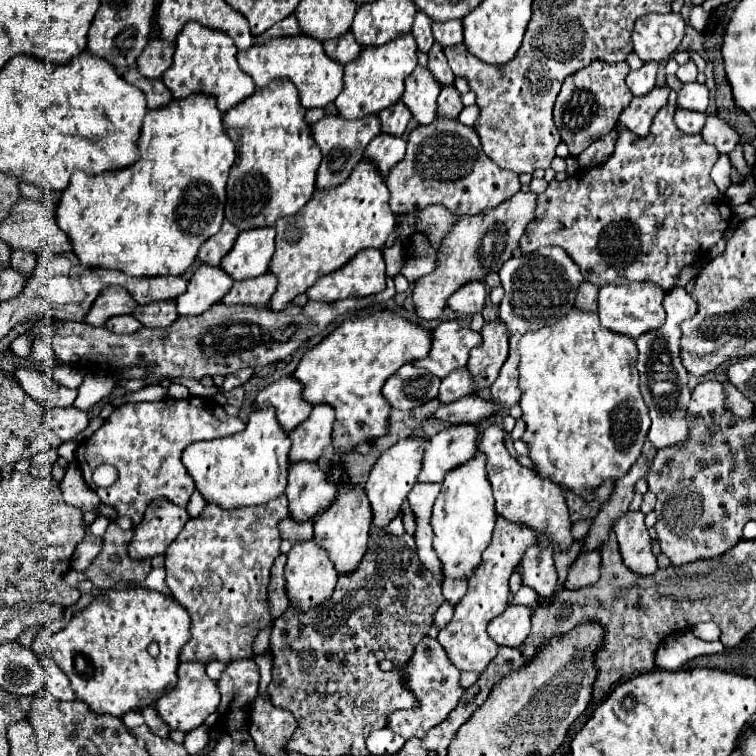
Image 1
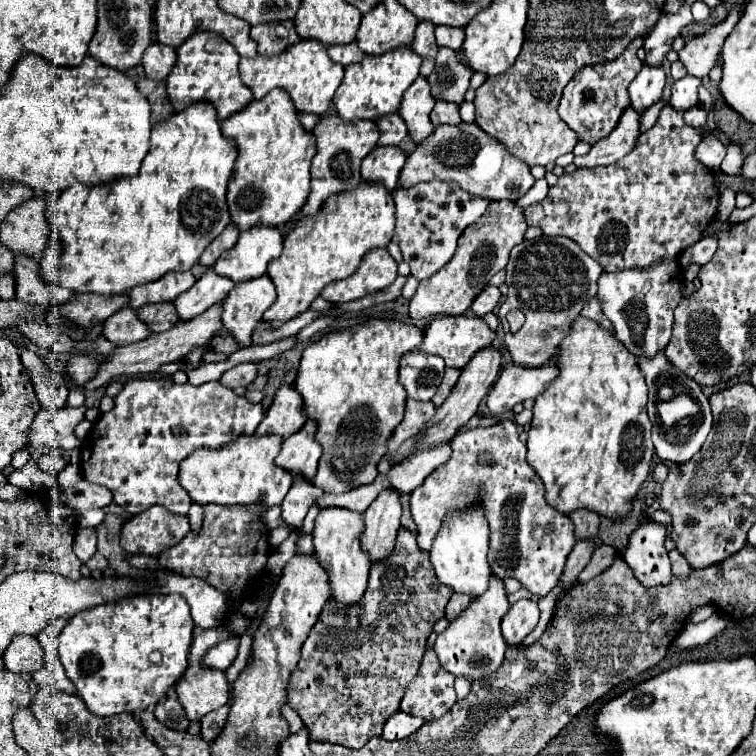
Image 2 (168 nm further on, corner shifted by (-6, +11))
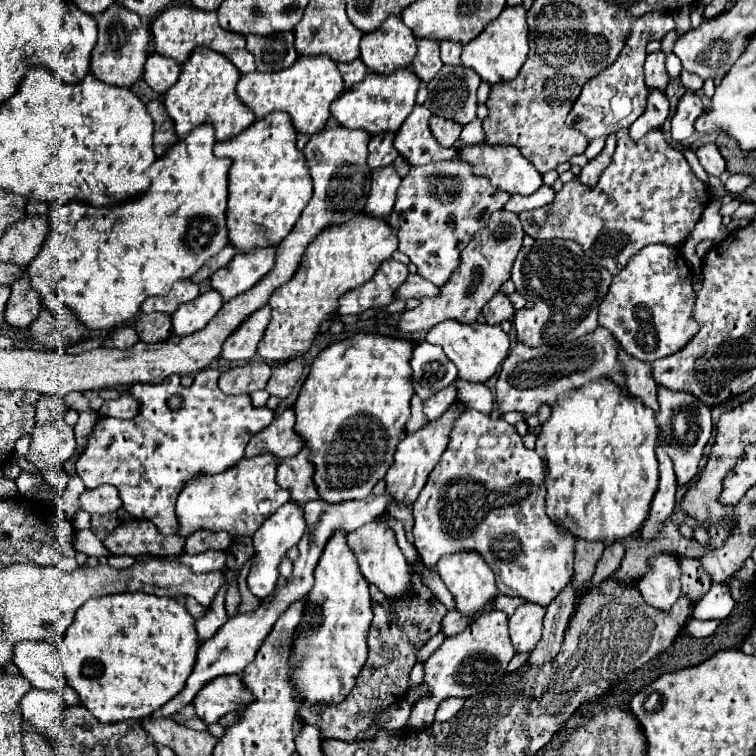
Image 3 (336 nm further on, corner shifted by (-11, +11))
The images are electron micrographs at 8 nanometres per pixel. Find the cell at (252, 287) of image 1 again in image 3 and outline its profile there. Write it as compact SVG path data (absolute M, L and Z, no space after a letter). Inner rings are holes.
M270 306L260 308L254 312L226 342L222 348L220 358L234 362L234 360L250 360L256 356L256 346L264 336L266 326L270 324Z

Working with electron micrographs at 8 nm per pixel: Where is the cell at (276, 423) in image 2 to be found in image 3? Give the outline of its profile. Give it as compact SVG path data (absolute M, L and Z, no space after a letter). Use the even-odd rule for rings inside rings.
M288 408L284 414L276 416L274 422L264 428L264 432L256 434L244 452L246 458L258 454L272 454L278 460L286 460L296 456L302 450L302 438L294 432L294 410Z

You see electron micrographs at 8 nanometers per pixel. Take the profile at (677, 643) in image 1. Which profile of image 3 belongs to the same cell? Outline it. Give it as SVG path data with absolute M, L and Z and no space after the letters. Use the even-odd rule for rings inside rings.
M690 618L688 624L684 626L684 632L692 638L706 638L710 636L714 630L716 630L718 622L716 620L696 620L696 618Z

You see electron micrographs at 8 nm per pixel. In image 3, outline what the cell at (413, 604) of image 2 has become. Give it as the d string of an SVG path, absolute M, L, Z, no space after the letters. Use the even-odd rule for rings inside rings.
M412 566L412 590L416 592L414 598L398 600L398 602L388 602L376 586L370 588L370 598L372 598L372 610L374 610L374 620L370 626L368 634L368 660L356 678L356 686L352 692L346 696L344 702L340 704L330 704L330 706L320 706L320 708L306 708L304 704L300 706L300 718L306 724L318 724L322 728L322 738L336 738L336 740L368 740L376 734L374 718L386 710L388 706L396 704L406 696L406 686L408 686L408 674L412 666L416 664L416 652L434 636L440 632L440 620L448 612L444 604L440 604L430 588L424 586L420 576L416 574ZM428 602L436 602L434 606ZM404 624L414 624L414 628L404 628Z

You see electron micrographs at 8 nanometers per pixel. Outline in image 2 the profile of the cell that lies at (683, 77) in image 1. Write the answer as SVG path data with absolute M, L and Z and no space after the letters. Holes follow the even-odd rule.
M735 8L719 26L707 30L699 38L693 38L691 42L685 44L683 50L679 50L679 60L683 62L683 66L691 76L703 78L709 74L709 70L717 64L725 38L733 30L737 20L739 20L739 10Z

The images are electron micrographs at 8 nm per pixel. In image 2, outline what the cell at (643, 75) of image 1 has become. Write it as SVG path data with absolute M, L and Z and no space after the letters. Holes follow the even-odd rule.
M645 64L641 68L639 76L635 76L635 80L629 84L631 106L637 112L645 112L649 106L653 106L661 98L663 86L665 86L665 70L663 70L663 66L651 68L651 66Z

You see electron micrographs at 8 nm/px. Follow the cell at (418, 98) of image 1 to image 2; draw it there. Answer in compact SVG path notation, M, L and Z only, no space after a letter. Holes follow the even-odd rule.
M419 76L415 84L411 84L411 88L407 88L407 92L403 94L399 112L407 122L409 134L413 136L415 144L427 138L435 128L429 120L429 112L433 110L433 104L435 98L431 96L431 84L427 84L425 76Z

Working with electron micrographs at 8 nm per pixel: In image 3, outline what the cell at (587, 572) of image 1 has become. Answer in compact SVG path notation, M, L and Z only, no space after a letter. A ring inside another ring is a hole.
M614 542L612 546L606 546L598 566L596 566L596 574L592 576L592 584L600 584L602 580L610 578L618 568L620 568L620 562L624 558L624 544L622 542Z

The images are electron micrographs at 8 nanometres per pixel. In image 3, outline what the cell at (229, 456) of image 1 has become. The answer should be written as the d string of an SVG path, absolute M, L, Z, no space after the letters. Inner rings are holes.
M260 454L254 458L244 458L238 466L216 476L196 476L178 496L176 516L180 520L180 528L176 534L188 538L198 530L224 530L234 538L252 536L268 516L272 516L282 504L290 500L290 492L276 484L276 468L278 462L274 456Z

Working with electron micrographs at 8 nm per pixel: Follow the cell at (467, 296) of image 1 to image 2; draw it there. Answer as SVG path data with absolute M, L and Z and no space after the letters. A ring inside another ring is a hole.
M487 286L487 288L483 288L483 292L473 300L471 310L473 310L477 316L485 316L487 312L493 312L493 310L497 308L499 298L501 298L499 288L495 288L495 286Z

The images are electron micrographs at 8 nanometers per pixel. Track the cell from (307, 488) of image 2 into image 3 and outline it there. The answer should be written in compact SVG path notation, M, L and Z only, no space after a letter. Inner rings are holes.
M286 502L280 510L276 510L272 516L268 516L268 520L264 520L264 524L252 536L256 554L254 554L254 564L248 572L246 582L248 582L248 590L256 596L258 602L262 602L274 590L274 586L278 582L278 576L280 576L278 564L286 556L288 548L298 544L298 540L304 534L304 528L306 528L306 522L304 522L304 516L302 516L302 506L294 504L294 502Z

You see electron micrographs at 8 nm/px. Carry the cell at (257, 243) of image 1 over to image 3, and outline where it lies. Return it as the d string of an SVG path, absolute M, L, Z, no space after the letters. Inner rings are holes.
M256 248L248 254L236 254L226 268L220 268L220 272L212 274L212 290L220 292L224 302L244 294L272 270L274 252L276 248Z

